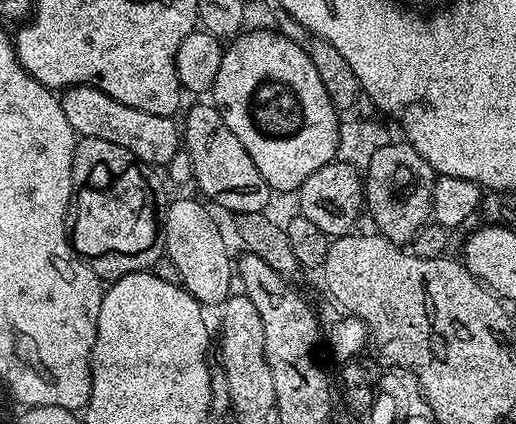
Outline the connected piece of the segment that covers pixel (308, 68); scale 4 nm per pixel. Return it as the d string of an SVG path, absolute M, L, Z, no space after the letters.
M245 30L236 35L224 51L219 76L215 76L211 91L212 105L223 116L227 128L239 136L239 144L243 144L251 160L255 160L255 168L259 168L263 180L267 180L270 191L300 190L311 172L319 172L319 168L338 157L341 126L339 111L331 104L323 80L319 80L319 72L315 72L315 64L311 64L308 49L274 30Z

